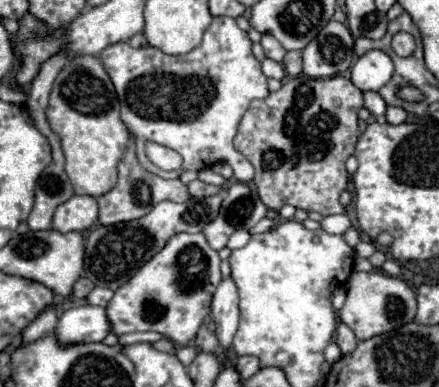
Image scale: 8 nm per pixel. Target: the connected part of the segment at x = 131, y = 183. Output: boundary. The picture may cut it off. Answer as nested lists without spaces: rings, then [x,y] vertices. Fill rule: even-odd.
[[[130,138],[128,148],[124,158],[118,164],[118,184],[114,190],[110,190],[108,194],[98,198],[98,206],[100,206],[100,224],[108,226],[108,224],[118,224],[118,222],[128,222],[128,220],[136,220],[144,214],[148,214],[148,210],[158,204],[160,200],[170,200],[170,202],[184,202],[188,200],[188,188],[180,182],[180,180],[164,180],[152,172],[148,172],[138,160],[136,156],[130,156],[130,152],[136,152],[136,144]]]

